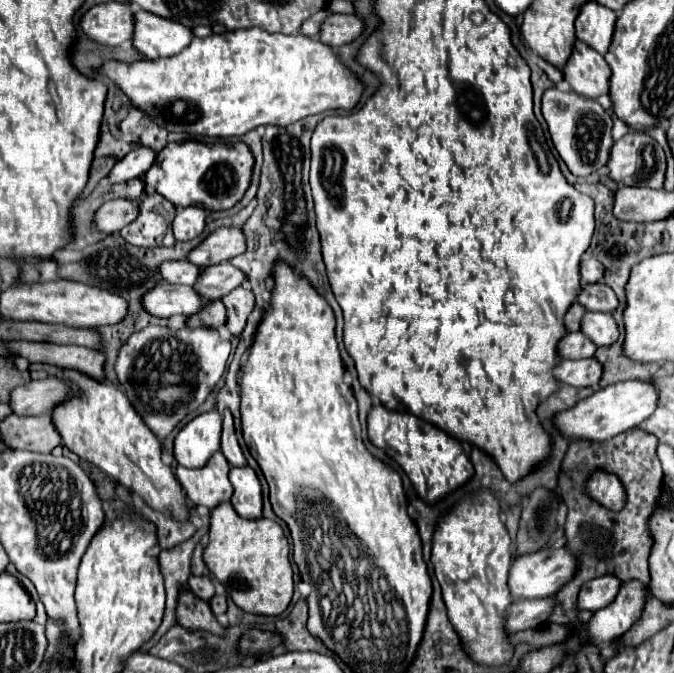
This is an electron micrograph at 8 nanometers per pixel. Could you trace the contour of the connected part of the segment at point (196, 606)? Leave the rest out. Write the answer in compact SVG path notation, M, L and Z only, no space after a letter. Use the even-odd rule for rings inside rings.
M187 586L181 588L181 596L177 600L177 622L189 630L207 630L213 634L225 632L225 628L217 622L215 614L211 612L209 604L193 596L193 592L187 590Z

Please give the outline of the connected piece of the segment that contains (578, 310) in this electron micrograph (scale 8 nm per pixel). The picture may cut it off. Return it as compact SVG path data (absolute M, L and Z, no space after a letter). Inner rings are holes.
M577 302L571 304L571 308L569 308L567 314L565 314L565 330L567 330L567 332L579 330L579 322L581 322L583 312L585 312L585 308L583 308L581 304L577 304Z

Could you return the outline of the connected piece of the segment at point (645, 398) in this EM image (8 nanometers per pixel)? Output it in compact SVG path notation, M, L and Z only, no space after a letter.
M627 380L617 382L607 388L601 388L593 396L577 402L569 412L561 412L561 416L553 416L553 426L565 438L585 438L585 440L609 440L629 428L639 426L645 418L649 418L657 404L657 390L643 380Z

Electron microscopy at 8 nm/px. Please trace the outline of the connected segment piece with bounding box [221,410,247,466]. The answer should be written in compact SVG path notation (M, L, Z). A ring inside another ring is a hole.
M229 410L223 412L223 436L221 436L221 452L225 454L227 462L231 466L245 466L247 460L241 452L241 446L235 436L235 426L233 426L233 416Z

